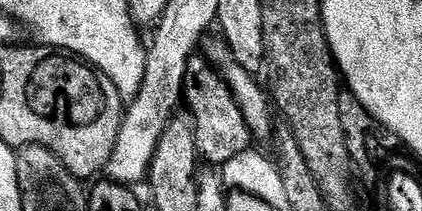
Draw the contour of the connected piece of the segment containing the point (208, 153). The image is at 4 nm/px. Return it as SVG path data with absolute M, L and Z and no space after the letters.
M205 56L190 58L192 75L187 76L184 86L184 105L194 118L198 128L198 155L203 162L211 161L211 166L220 167L252 147L252 134L244 119L244 111L236 103L228 83L222 74L210 64Z

